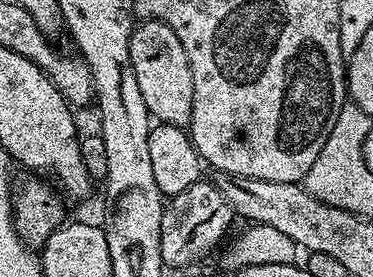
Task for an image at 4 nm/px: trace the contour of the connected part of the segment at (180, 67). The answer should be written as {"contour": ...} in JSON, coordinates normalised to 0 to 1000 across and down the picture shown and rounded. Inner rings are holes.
{"contour":[[[386,72],[359,90],[346,152],[346,209],[357,209],[357,267],[367,267],[367,310],[378,325],[378,354],[389,354],[389,383],[408,422],[429,448],[461,448],[499,466],[512,440],[523,329],[517,325],[517,253],[507,238],[507,209],[496,195],[496,166],[485,166],[485,137],[464,123],[464,108],[429,72]]]}

